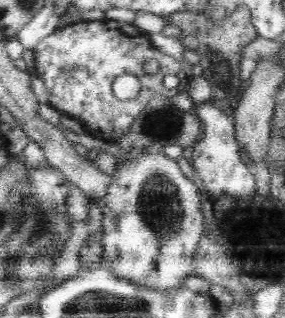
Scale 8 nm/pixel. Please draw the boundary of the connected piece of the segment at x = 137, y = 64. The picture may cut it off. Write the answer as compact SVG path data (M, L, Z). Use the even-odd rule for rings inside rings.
M104 18L57 28L42 38L33 51L36 75L44 81L49 105L63 115L79 121L88 134L104 142L116 143L125 135L155 94L172 98L181 92L187 92L190 86L190 76L179 62L172 56L158 52L149 41L148 33L123 21ZM149 60L160 63L158 74L145 74L143 66ZM124 74L134 74L141 82L136 98L120 100L114 96L112 82L117 76ZM166 75L176 75L180 79L175 89L164 87L162 79Z

